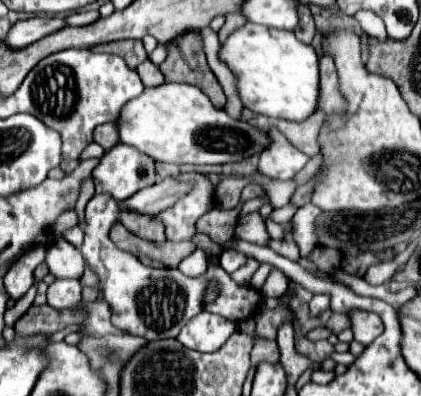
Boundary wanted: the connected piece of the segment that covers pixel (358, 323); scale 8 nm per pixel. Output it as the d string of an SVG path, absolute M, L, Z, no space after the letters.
M352 311L350 313L352 319L352 331L354 331L354 339L360 341L362 345L370 345L378 335L382 335L384 325L382 319L376 313L368 313L368 311Z

